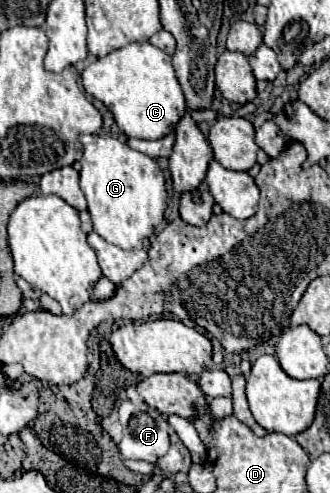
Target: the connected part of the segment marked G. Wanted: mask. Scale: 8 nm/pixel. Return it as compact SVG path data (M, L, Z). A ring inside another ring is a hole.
M83 134L79 140L83 144L81 190L89 204L93 230L123 250L141 248L143 240L163 222L167 208L163 170L153 158L129 148L113 136Z

